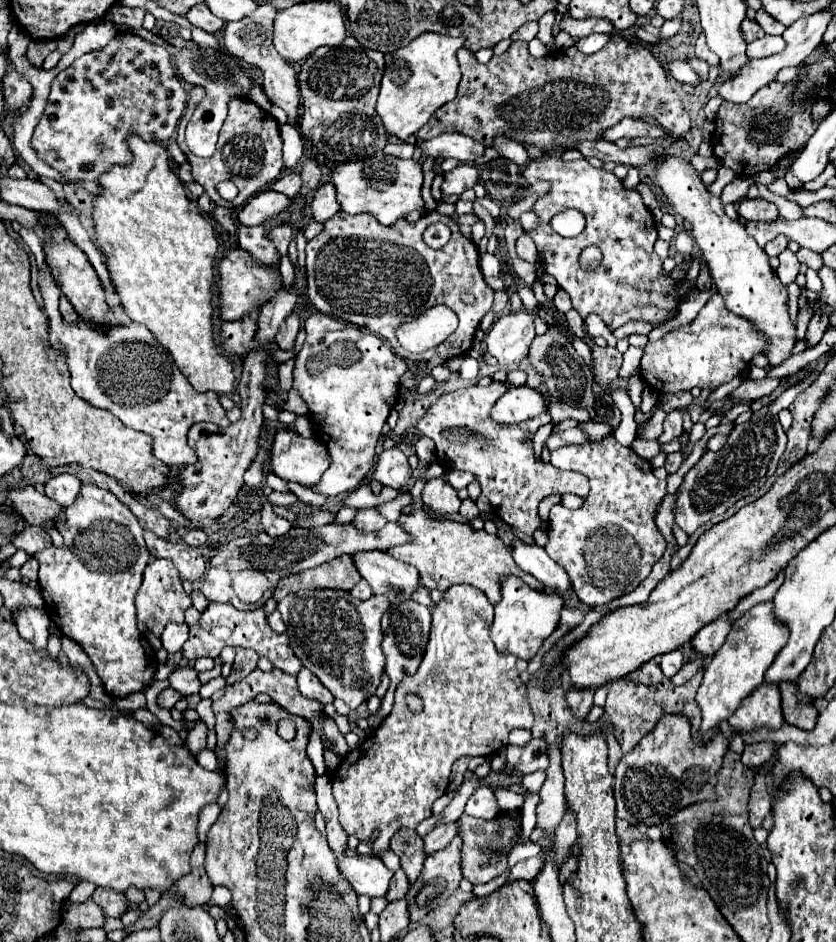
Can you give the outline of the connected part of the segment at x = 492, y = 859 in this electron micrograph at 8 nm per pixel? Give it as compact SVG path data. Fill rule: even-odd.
M500 813L498 817L486 821L476 819L470 815L462 815L458 819L460 823L460 835L464 837L464 861L462 861L462 873L470 883L488 883L496 877L500 877L508 869L508 853L504 849L512 849L516 833L520 825L514 821L514 813Z

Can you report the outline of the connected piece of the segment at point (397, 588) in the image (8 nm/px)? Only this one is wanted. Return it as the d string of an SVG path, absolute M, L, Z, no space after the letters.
M358 551L352 555L352 561L372 593L386 595L390 605L410 601L412 593L422 587L418 569L394 559L386 551Z

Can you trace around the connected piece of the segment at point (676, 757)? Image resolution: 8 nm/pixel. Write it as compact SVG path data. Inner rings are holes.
M680 715L662 717L656 729L652 729L630 753L626 753L616 767L616 773L614 773L614 797L616 797L616 809L618 809L616 815L628 821L632 827L638 827L642 823L660 825L662 821L672 817L672 813L678 813L680 809L696 801L704 801L704 799L712 801L716 773L722 765L722 757L726 749L728 749L728 739L722 733L712 737L708 745L694 745L690 737L690 721L686 717L680 717Z

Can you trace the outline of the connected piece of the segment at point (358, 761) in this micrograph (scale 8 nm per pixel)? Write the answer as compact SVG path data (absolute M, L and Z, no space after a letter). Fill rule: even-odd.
M456 585L452 589L446 591L444 599L432 609L432 633L430 633L430 641L426 645L426 653L424 653L424 659L422 659L422 665L418 667L416 675L406 676L397 686L394 694L394 707L390 711L390 715L380 723L378 729L374 729L372 733L372 739L366 739L360 747L356 747L354 751L350 751L340 767L336 769L334 773L334 799L338 803L338 809L340 809L340 823L342 827L346 829L348 835L356 835L360 841L362 839L370 839L374 835L374 831L378 831L378 837L374 839L374 855L380 853L380 851L386 851L388 845L390 845L390 837L400 829L400 827L414 827L428 819L432 815L432 803L446 793L448 789L448 783L450 783L450 769L452 769L452 763L458 759L458 757L464 757L464 755L492 755L500 749L504 749L508 745L508 733L516 727L520 729L532 729L532 723L534 723L534 713L530 709L530 703L528 703L528 693L526 693L526 685L522 683L518 671L516 671L516 657L512 655L504 655L504 653L498 653L496 647L492 645L492 639L490 639L490 625L492 625L492 619L494 619L494 607L492 603L488 601L488 597L484 597L484 593L480 593L480 589L476 587L468 587L468 585ZM409 693L414 693L418 697L422 697L424 701L424 709L420 713L412 713L412 709L408 707L406 703L406 696Z

